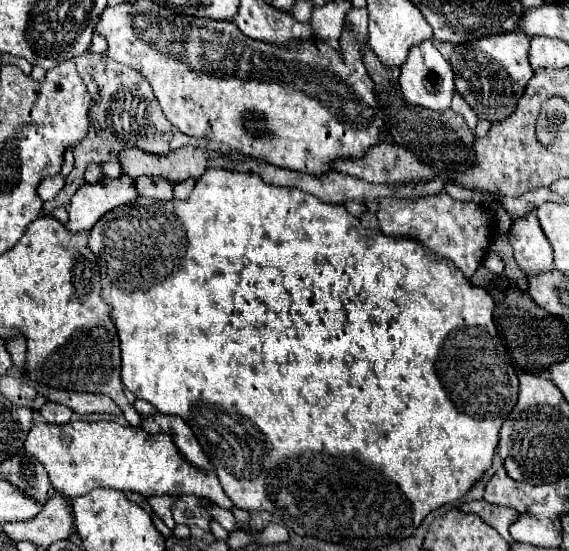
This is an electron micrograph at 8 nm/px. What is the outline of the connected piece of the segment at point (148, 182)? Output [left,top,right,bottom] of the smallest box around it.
[134,176,174,200]

